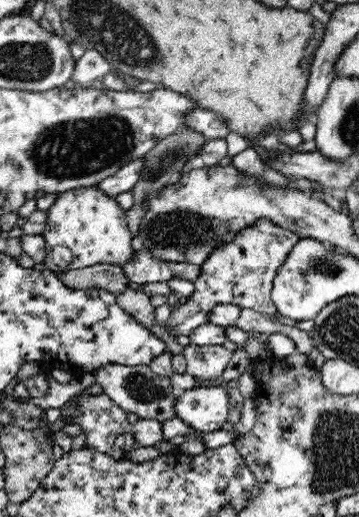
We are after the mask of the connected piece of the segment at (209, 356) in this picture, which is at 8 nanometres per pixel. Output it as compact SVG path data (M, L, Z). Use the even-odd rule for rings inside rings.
M187 345L181 352L186 360L186 373L199 380L215 379L221 376L232 351L224 345Z

